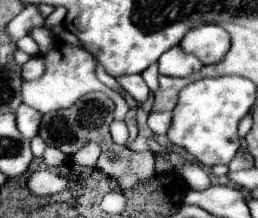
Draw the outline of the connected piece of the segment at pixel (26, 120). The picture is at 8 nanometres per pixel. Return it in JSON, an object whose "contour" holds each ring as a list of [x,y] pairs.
{"contour":[[[20,105],[18,111],[16,111],[16,125],[18,125],[18,131],[20,131],[24,137],[32,139],[32,137],[38,133],[40,117],[42,117],[42,115],[40,115],[38,111],[34,111],[32,107]]]}

